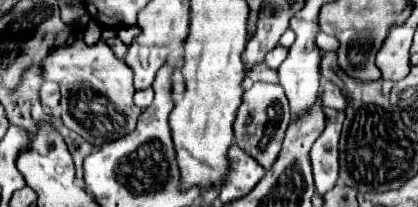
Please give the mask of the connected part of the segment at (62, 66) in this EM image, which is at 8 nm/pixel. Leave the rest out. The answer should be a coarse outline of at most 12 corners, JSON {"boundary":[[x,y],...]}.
{"boundary":[[104,40],[52,48],[62,122],[90,144],[136,128],[132,70]]}

